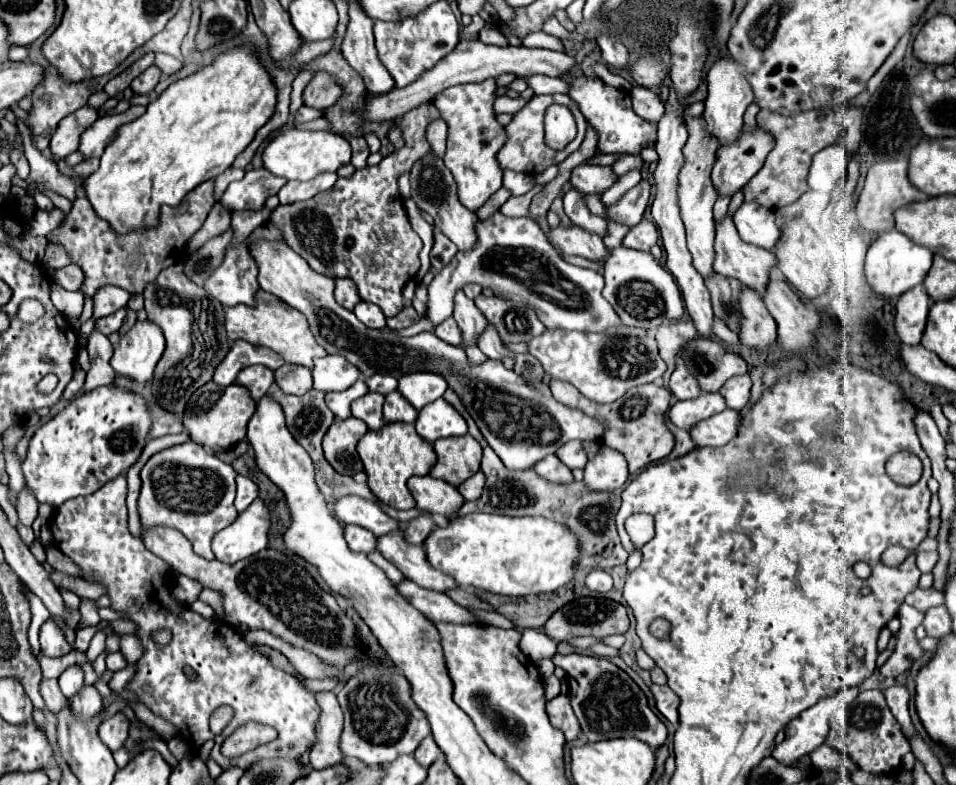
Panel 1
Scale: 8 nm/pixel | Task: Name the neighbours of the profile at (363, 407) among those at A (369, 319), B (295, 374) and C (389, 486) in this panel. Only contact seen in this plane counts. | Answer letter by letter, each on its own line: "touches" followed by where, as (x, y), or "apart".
A: apart
B: apart
C: touches (376, 428)

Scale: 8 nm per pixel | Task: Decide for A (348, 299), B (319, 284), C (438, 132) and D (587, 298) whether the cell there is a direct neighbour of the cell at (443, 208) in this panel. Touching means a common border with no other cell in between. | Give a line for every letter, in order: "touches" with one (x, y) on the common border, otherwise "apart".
A: apart
B: apart
C: touches (435, 157)
D: touches (475, 243)

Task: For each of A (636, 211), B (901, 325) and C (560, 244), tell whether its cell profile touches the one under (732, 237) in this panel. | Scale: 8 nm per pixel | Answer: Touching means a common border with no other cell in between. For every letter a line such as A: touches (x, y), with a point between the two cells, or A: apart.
A: apart
B: apart
C: apart

